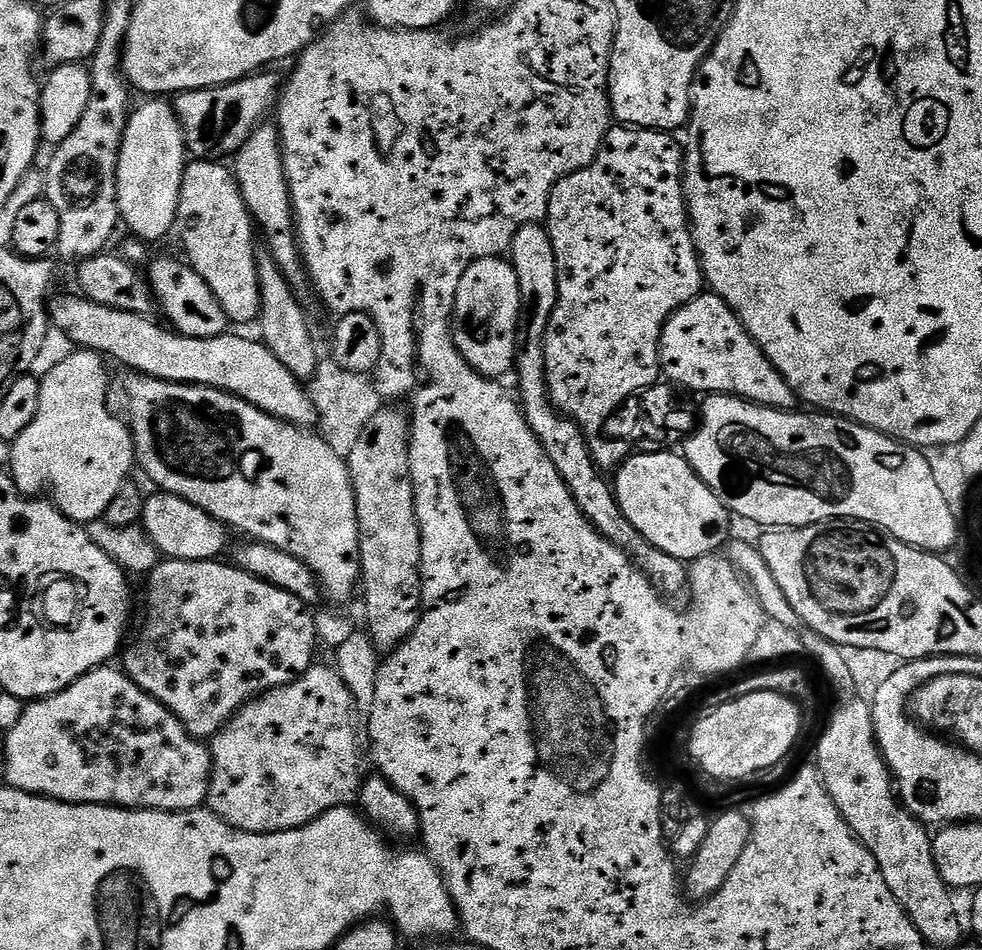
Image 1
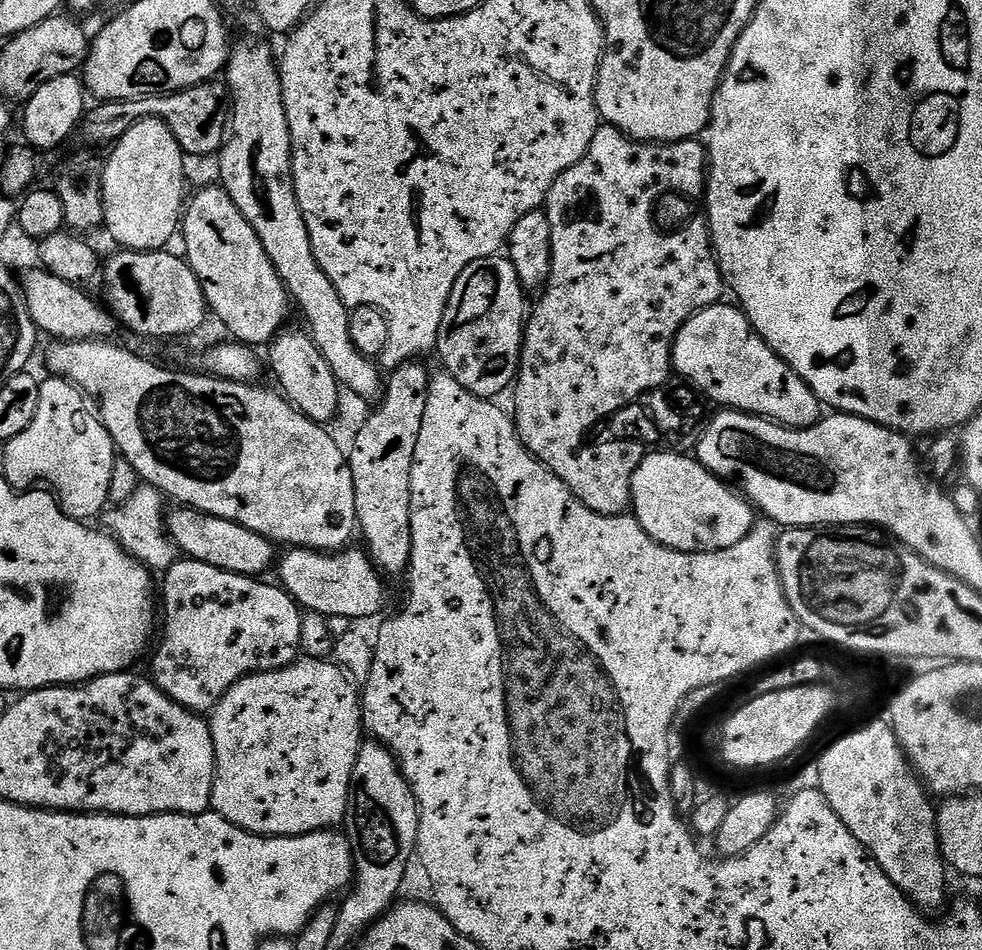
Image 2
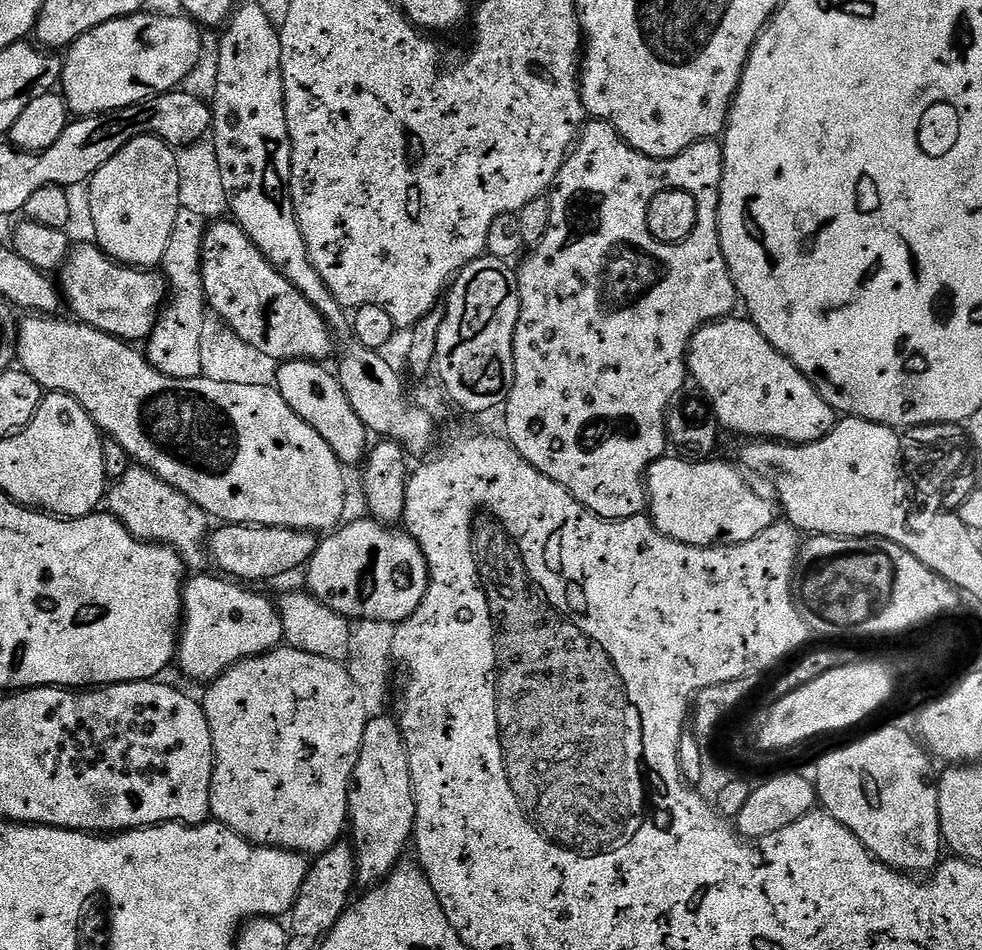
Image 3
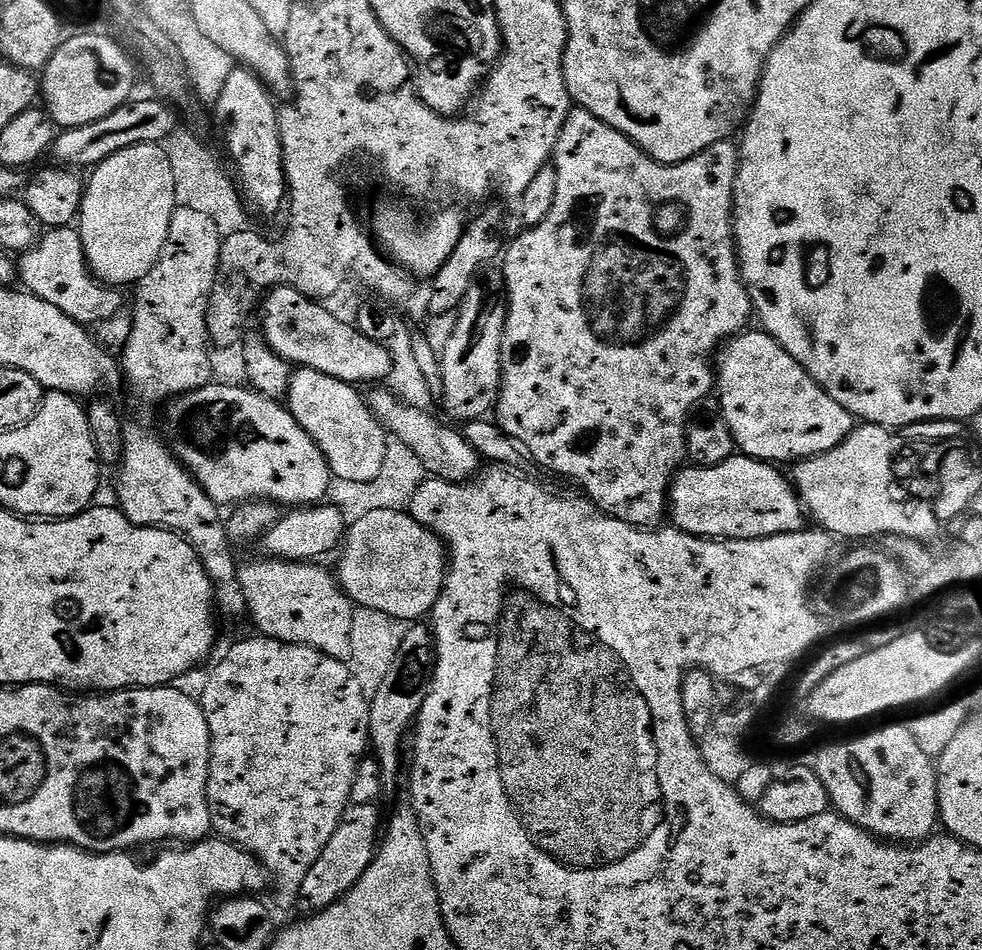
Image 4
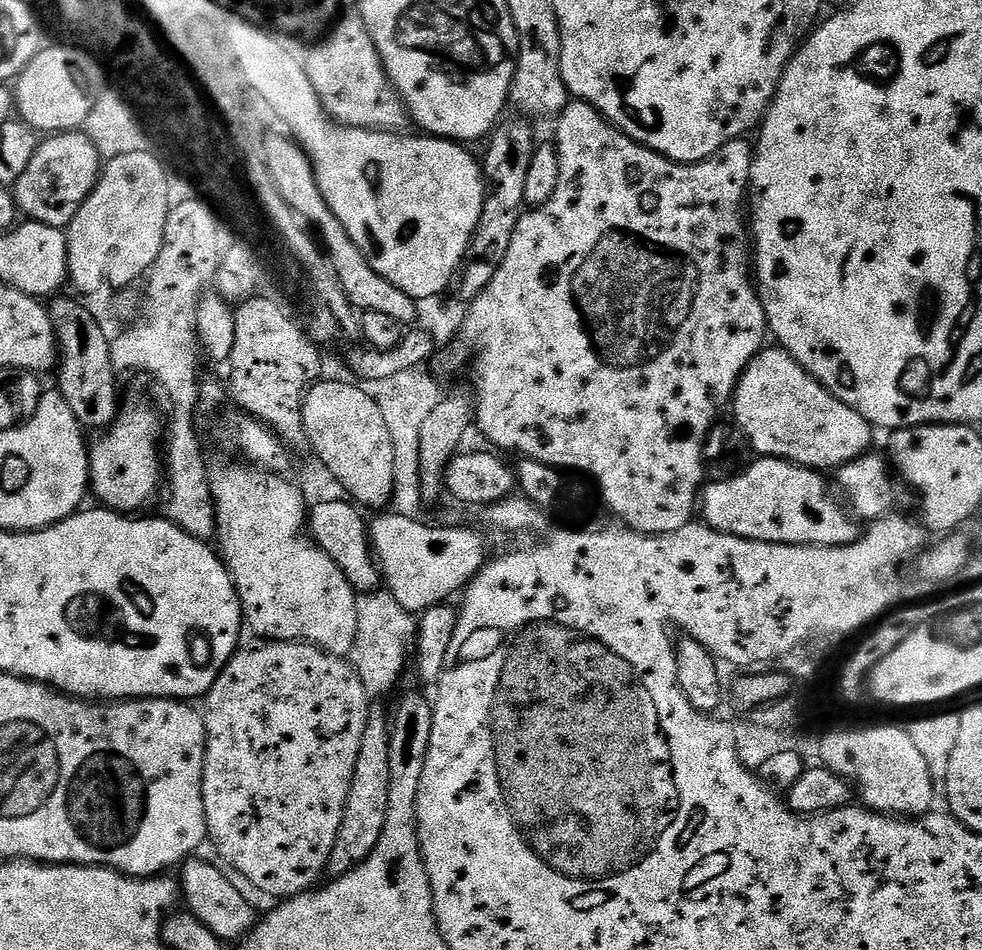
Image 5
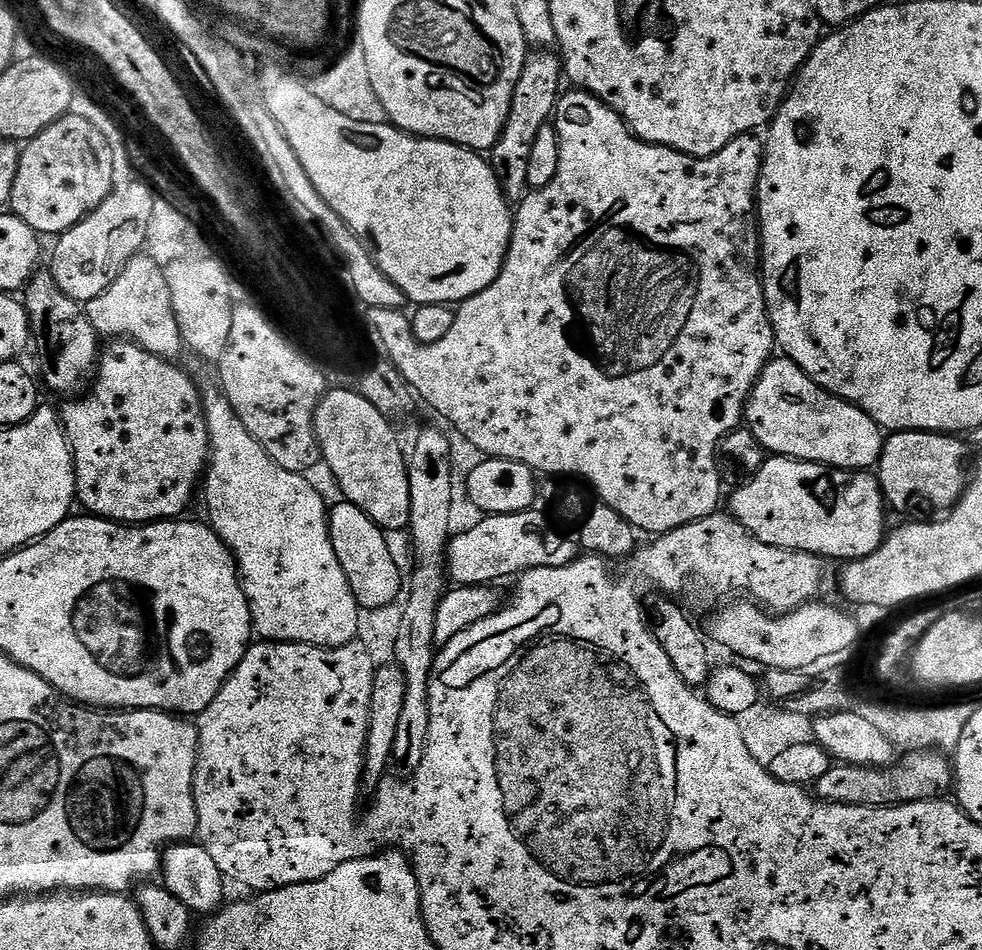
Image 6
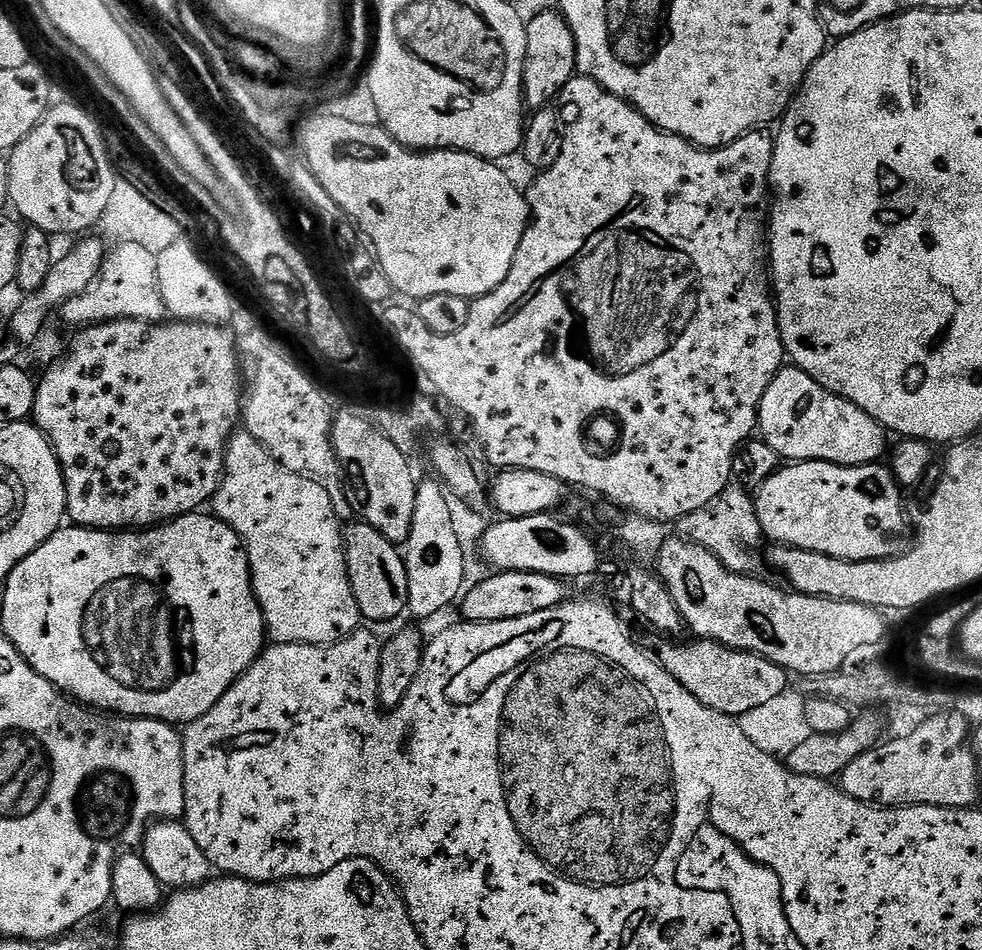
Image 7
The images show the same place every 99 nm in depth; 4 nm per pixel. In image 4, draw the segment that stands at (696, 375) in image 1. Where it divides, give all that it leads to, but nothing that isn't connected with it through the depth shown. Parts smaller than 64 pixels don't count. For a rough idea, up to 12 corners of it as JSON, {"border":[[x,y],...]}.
{"border":[[745,330],[715,365],[737,449],[784,466],[858,421],[773,336]]}

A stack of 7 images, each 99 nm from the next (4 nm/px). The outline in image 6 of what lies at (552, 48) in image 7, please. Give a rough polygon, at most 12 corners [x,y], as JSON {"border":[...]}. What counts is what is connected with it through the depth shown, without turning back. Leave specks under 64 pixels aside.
{"border":[[529,51],[490,150],[509,201],[529,191],[538,130],[553,119],[564,66]]}

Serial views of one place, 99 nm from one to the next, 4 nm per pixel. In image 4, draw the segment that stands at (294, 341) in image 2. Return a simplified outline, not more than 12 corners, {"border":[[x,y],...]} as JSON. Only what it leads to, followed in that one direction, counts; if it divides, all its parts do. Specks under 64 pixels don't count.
{"border":[[296,368],[286,407],[333,477],[368,483],[390,436],[357,385]]}

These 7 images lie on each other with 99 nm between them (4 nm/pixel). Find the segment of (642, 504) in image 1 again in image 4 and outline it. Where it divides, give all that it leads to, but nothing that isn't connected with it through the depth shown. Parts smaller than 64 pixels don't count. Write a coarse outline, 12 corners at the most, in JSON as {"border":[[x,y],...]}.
{"border":[[737,454],[685,467],[670,520],[709,540],[805,531],[792,481]]}

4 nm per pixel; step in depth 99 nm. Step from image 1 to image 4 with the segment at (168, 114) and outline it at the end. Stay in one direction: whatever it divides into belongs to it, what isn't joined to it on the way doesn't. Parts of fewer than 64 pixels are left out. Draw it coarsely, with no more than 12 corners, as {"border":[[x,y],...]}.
{"border":[[166,149],[97,165],[78,217],[109,287],[159,260],[177,208]]}

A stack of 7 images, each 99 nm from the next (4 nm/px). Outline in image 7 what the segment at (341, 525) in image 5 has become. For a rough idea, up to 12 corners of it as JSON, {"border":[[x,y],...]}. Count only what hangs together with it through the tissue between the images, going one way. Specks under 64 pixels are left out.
{"border":[[374,526],[344,532],[365,621],[400,620],[401,549]]}

